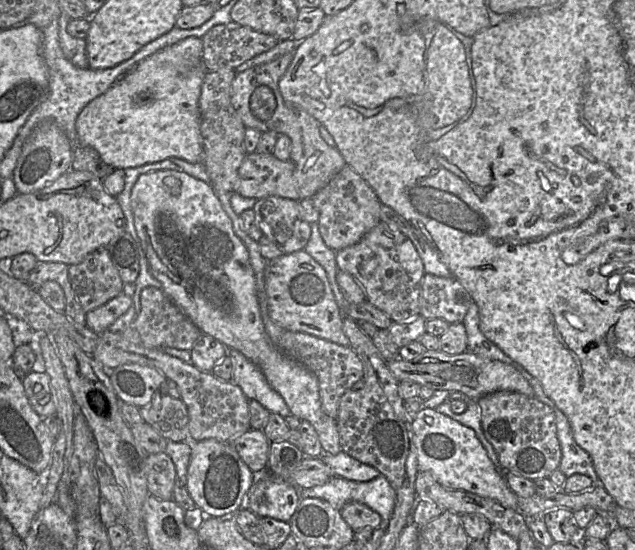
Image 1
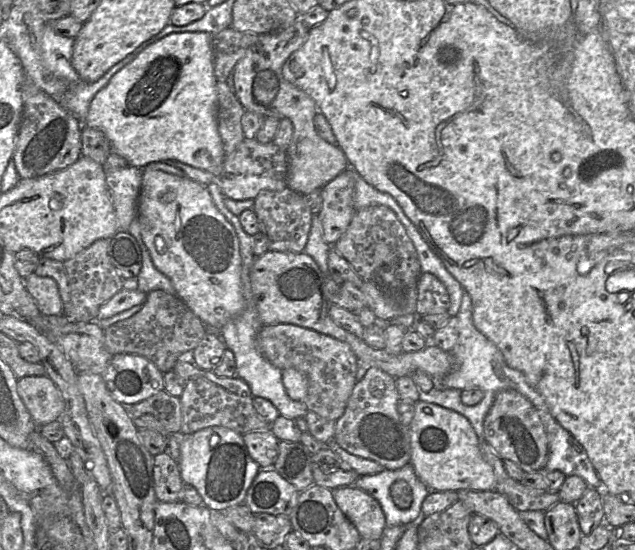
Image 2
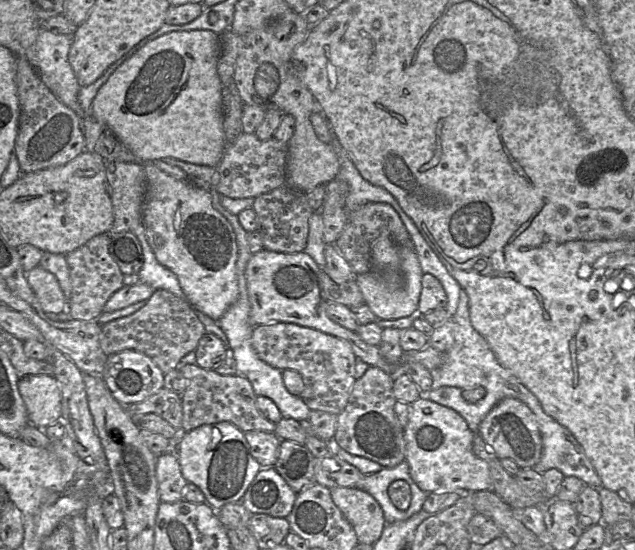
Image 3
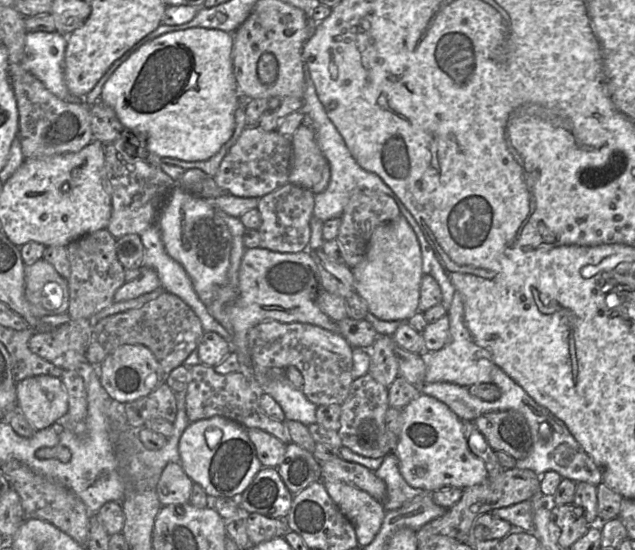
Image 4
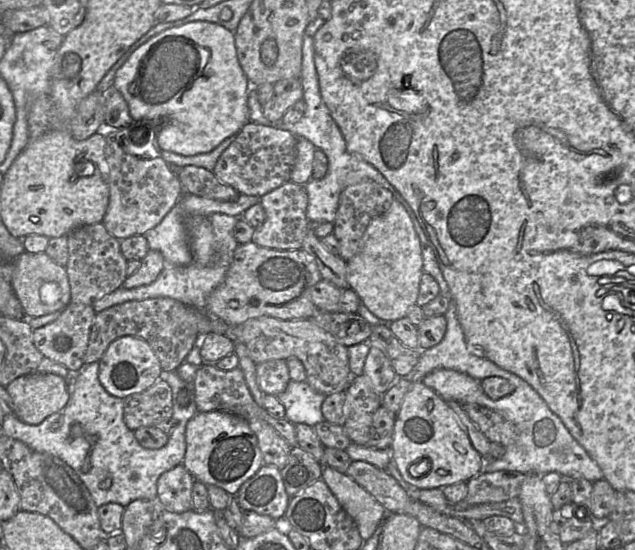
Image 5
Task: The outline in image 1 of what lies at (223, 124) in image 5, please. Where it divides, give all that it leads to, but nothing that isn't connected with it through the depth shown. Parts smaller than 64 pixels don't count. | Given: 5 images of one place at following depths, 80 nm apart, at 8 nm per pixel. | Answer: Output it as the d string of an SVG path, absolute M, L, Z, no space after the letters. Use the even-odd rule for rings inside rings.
M188 37L155 52L82 109L75 124L77 143L94 148L114 169L172 157L202 163L199 97L207 72L201 38Z

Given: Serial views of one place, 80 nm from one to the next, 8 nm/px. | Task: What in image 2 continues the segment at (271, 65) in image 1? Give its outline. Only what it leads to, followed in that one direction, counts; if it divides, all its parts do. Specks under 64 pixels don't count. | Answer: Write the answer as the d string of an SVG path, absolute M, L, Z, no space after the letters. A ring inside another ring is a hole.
M297 20L294 25L278 33L258 34L257 42L248 48L233 70L234 93L245 111L264 118L288 118L292 122L292 139L286 148L287 187L301 195L321 190L349 166L339 146L329 144L316 132L314 116L317 106L314 100L282 76L285 61L305 42L308 32L309 29Z

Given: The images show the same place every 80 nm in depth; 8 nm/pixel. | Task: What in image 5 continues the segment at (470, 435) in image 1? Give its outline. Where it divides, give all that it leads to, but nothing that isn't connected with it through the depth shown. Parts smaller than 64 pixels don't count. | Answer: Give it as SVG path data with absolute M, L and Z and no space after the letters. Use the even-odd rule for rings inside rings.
M422 381L414 382L404 397L397 413L391 449L404 481L421 489L468 482L481 472L484 465L484 458L473 447L457 415L449 407L448 400L443 399ZM425 464L429 465L425 475L418 478L411 475L410 468L413 465Z

